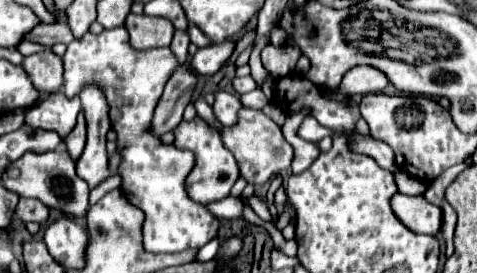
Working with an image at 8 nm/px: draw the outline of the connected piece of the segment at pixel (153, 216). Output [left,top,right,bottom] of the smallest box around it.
[61,25,219,253]

